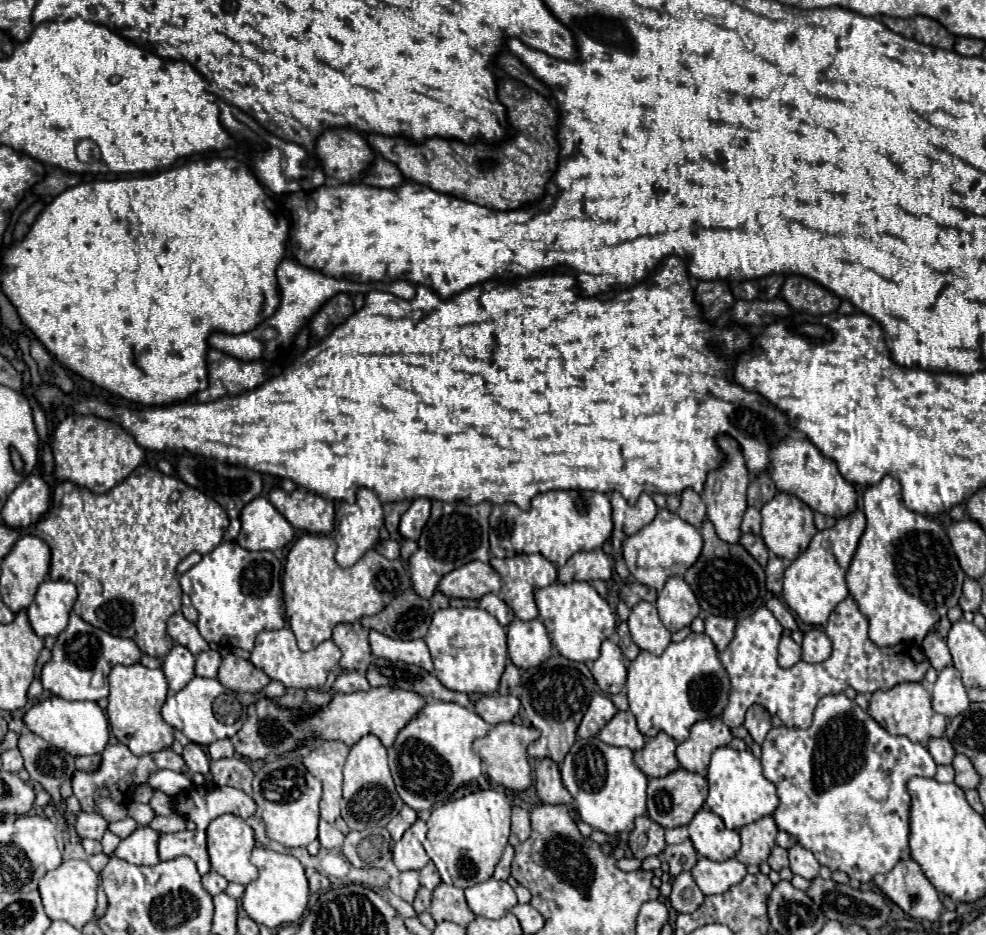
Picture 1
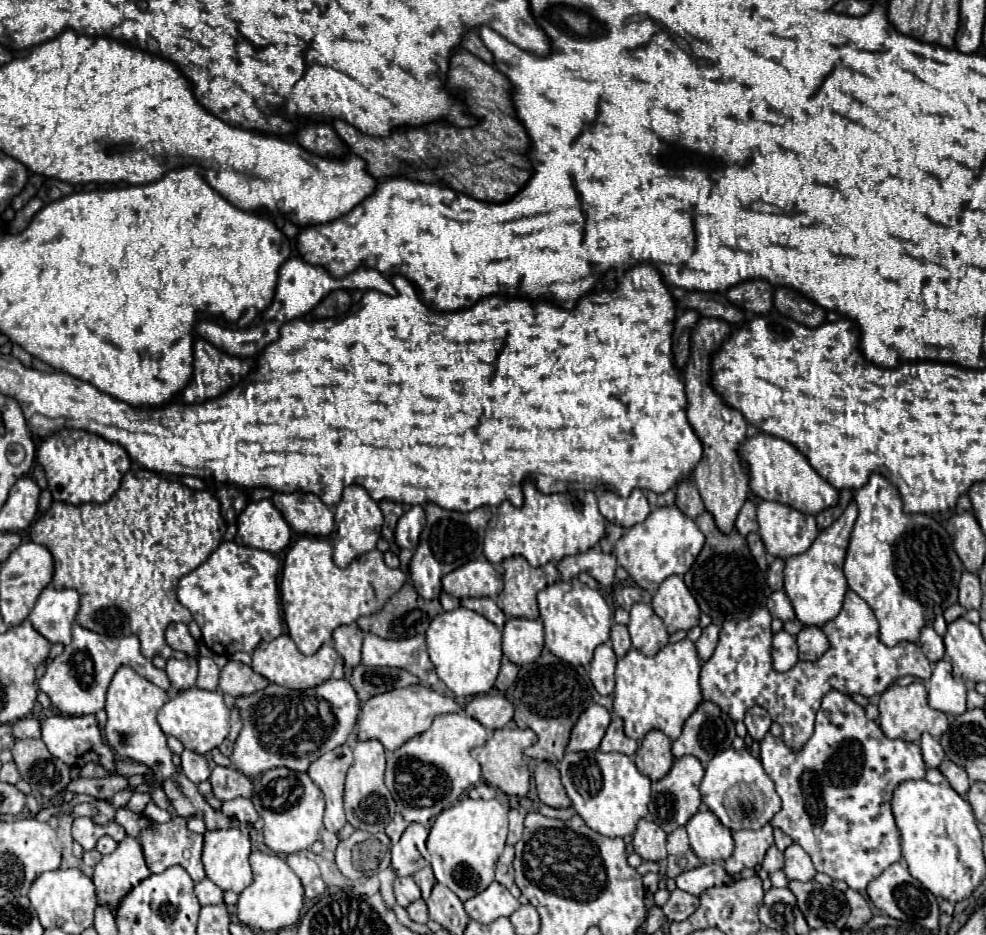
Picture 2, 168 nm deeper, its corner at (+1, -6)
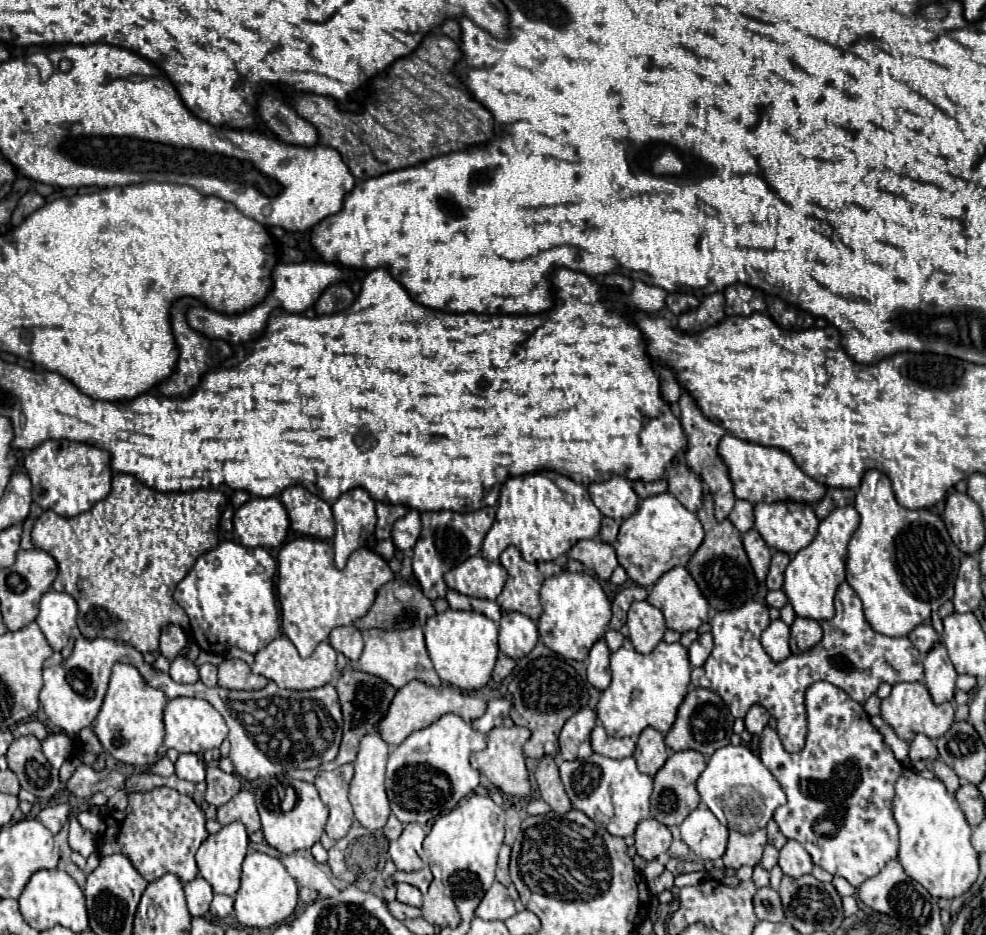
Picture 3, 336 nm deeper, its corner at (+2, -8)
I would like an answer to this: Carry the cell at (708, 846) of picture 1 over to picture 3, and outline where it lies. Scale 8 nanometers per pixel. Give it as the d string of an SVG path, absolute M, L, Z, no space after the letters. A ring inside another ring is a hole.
M708 807L694 809L680 825L682 841L704 861L716 861L724 855L728 829L714 817Z

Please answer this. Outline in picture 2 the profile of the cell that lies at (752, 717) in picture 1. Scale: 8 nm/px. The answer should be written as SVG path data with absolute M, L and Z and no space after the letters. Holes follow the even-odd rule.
M751 707L747 713L745 713L745 719L743 719L745 727L747 727L747 733L755 739L755 741L761 741L767 733L769 733L769 727L771 727L771 715L763 709L763 707Z

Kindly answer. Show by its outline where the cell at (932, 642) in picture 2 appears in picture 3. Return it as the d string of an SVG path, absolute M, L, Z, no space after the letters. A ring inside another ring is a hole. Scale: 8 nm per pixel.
M922 623L922 625L914 627L914 631L910 631L908 639L914 643L914 647L916 647L920 653L928 653L928 651L936 645L938 633L934 631L934 627Z

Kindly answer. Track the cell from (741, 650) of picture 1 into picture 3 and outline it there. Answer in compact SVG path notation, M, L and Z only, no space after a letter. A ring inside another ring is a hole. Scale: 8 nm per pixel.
M842 583L834 597L836 615L822 621L824 637L812 649L790 655L774 663L760 642L761 633L770 624L769 609L764 603L750 601L734 611L718 611L710 619L714 649L702 667L692 669L692 685L718 693L734 717L744 717L752 705L762 705L778 721L778 735L786 751L800 751L806 741L804 693L814 681L828 681L844 689L854 701L866 703L880 683L922 681L924 657L908 637L886 637L876 633L862 611L862 601L848 583Z

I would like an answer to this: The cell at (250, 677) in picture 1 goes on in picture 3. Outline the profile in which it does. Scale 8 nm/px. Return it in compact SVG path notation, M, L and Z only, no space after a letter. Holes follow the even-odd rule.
M228 657L218 665L218 685L224 689L262 689L268 685L268 679L254 675L242 659Z

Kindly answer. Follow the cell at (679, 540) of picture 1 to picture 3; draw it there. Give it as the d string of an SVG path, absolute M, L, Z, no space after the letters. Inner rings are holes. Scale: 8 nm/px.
M660 493L640 499L636 513L622 521L612 547L628 577L640 587L652 587L666 571L686 565L704 539L704 529L696 513L688 511L672 493Z

